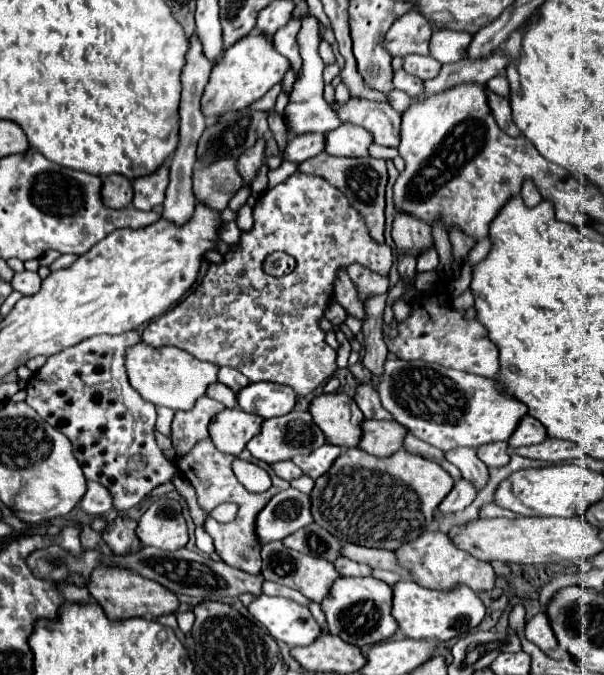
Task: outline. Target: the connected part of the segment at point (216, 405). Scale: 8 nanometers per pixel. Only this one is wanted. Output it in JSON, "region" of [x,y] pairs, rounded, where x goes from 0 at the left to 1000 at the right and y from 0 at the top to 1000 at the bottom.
{"region":[[[333,588],[313,612],[290,612],[286,621],[286,665],[293,674],[310,671],[320,659],[346,647],[346,624],[373,606],[369,597]]]}

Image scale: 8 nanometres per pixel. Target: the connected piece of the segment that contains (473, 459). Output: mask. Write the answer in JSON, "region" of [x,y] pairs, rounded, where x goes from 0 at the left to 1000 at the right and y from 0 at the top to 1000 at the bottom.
{"region":[[[750,665],[750,671],[740,668],[737,677],[763,698],[767,710],[773,710],[790,727],[796,727],[806,719],[810,701],[806,692],[796,689],[793,677],[786,674],[786,665]]]}

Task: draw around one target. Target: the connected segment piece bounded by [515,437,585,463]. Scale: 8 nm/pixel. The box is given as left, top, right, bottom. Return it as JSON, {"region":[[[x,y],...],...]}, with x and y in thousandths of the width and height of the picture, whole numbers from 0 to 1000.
{"region":[[[906,647],[899,656],[889,656],[889,659],[859,662],[859,665],[853,665],[853,671],[863,674],[863,677],[899,680],[899,683],[909,683],[909,686],[959,680],[959,677],[969,674],[955,659],[949,659],[949,656],[942,656],[942,653],[916,650],[916,647]]]}

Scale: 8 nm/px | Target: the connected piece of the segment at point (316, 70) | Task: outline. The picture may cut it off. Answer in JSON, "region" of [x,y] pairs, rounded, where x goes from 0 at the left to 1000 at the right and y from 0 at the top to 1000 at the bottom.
{"region":[[[508,19],[498,25],[498,43],[492,49],[492,67],[495,67],[495,81],[498,81],[498,105],[492,111],[492,120],[485,126],[485,135],[478,141],[478,153],[472,159],[472,185],[475,185],[475,200],[488,203],[488,200],[502,200],[502,197],[541,197],[545,191],[555,191],[565,185],[565,179],[558,179],[558,170],[551,167],[551,161],[545,161],[545,153],[535,147],[535,102],[538,93],[525,79],[531,61],[531,49],[528,49],[528,31]]]}

